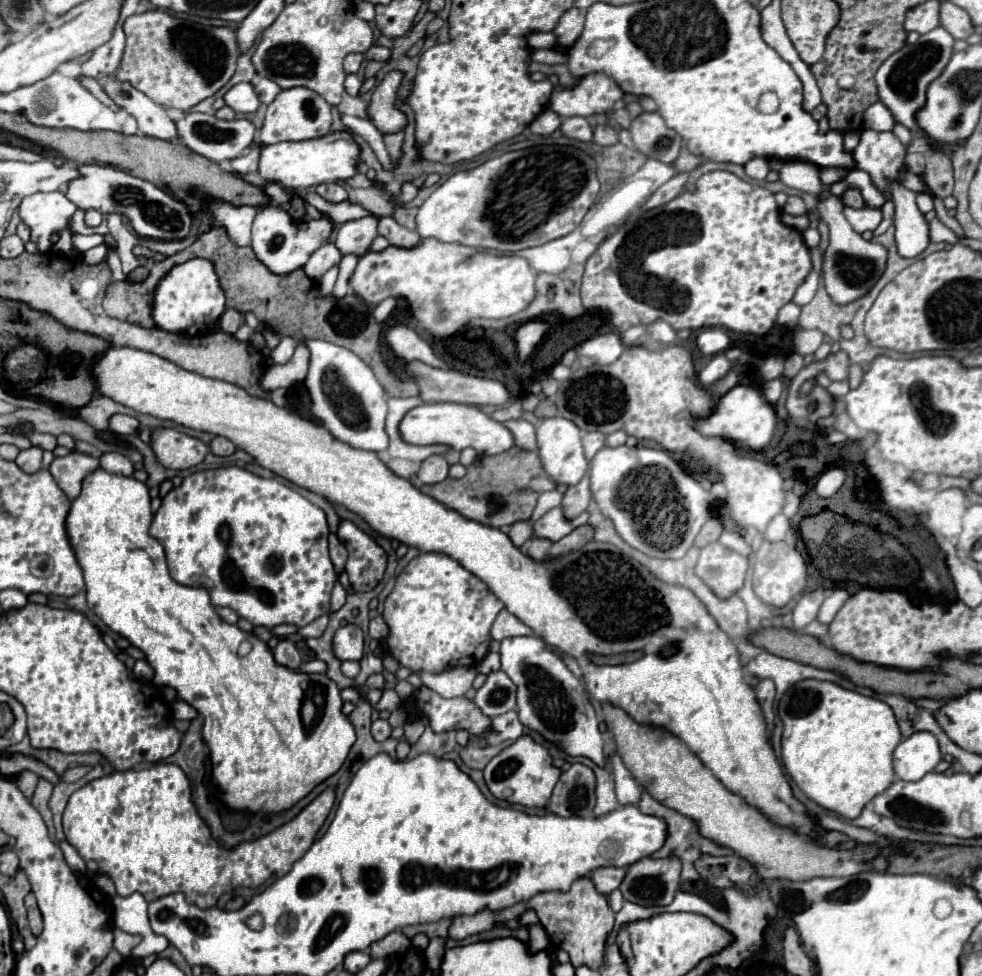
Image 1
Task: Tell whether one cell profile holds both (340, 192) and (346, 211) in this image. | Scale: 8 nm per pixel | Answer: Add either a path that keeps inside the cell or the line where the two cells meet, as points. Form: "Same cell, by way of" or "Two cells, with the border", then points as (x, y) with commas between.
Two cells, with the border (313, 189), (320, 196), (322, 196), (322, 198), (325, 198), (326, 200), (329, 200), (333, 203), (340, 203), (344, 200), (349, 199)

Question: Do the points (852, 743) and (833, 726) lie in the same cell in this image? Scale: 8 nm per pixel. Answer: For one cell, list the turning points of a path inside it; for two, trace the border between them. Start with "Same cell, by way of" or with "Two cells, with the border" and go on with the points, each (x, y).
Same cell, by way of (840, 739)

